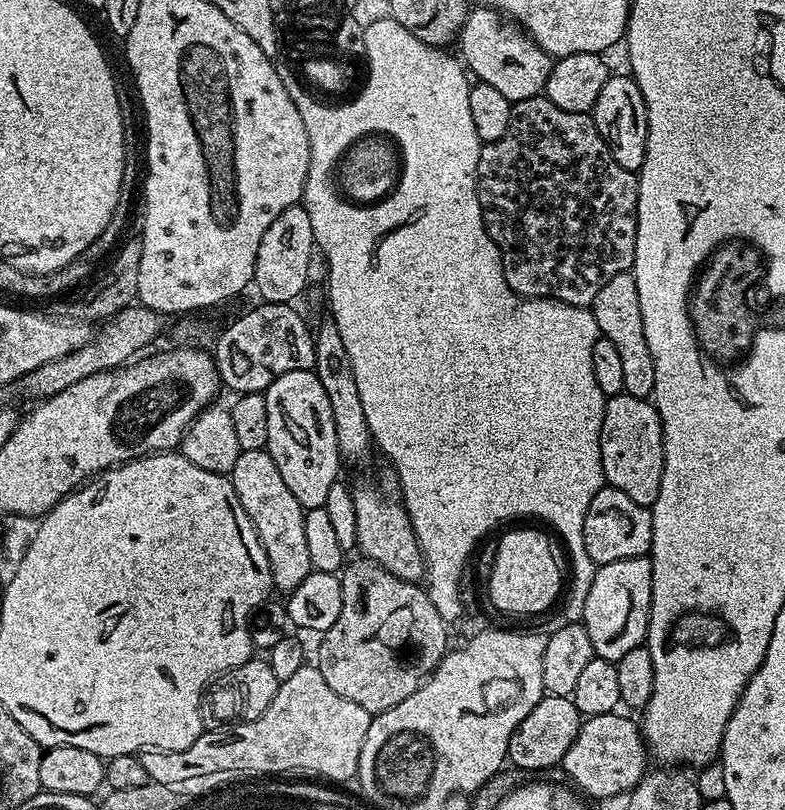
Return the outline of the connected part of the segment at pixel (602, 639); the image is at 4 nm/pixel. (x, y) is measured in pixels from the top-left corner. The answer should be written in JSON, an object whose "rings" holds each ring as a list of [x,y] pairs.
{"rings":[[[648,556],[626,558],[618,562],[601,564],[590,582],[590,594],[586,594],[584,619],[582,621],[586,634],[590,634],[590,646],[593,653],[601,660],[618,661],[630,650],[641,647],[648,639],[650,606],[652,605],[652,562]]]}

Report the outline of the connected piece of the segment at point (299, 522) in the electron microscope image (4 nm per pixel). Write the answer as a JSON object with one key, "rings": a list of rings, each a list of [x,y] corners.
{"rings":[[[265,449],[240,451],[238,462],[234,462],[232,467],[230,479],[238,494],[238,502],[242,502],[242,510],[246,510],[262,542],[262,550],[266,550],[273,589],[281,594],[293,592],[312,573],[304,529],[306,509],[300,505],[298,498],[294,498],[294,494],[290,494],[278,466],[274,466],[274,458],[270,458]]]}

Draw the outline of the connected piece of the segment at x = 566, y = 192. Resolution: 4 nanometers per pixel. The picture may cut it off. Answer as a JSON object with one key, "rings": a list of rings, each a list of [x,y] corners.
{"rings":[[[541,94],[534,98],[526,98],[513,103],[510,114],[510,126],[506,126],[506,134],[498,138],[492,144],[481,147],[478,158],[478,170],[476,171],[476,189],[478,190],[478,202],[482,206],[482,218],[488,231],[488,237],[494,241],[500,251],[500,257],[504,263],[504,277],[519,296],[539,298],[542,300],[561,300],[567,304],[573,304],[579,308],[591,305],[593,298],[614,278],[614,274],[627,272],[631,269],[636,253],[636,182],[637,177],[628,172],[610,154],[602,134],[598,134],[596,123],[592,121],[587,112],[571,112],[554,106],[547,96]]]}

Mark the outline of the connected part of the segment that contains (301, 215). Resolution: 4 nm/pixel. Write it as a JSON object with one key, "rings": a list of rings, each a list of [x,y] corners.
{"rings":[[[302,206],[282,210],[282,214],[278,214],[278,218],[274,218],[274,222],[270,222],[270,230],[266,230],[266,234],[262,234],[262,242],[258,246],[254,288],[260,291],[259,299],[265,304],[292,304],[296,302],[308,284],[308,267],[312,264],[312,252],[314,253],[314,241],[310,226],[310,214],[306,214],[306,210]]]}

